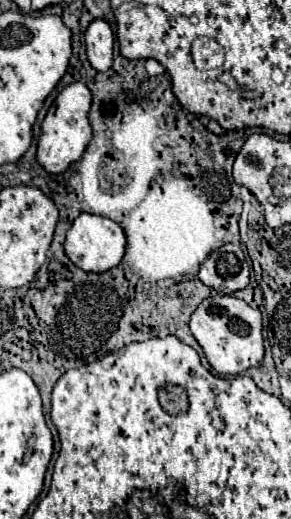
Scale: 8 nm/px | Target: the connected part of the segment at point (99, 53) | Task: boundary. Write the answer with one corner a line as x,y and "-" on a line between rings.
104,19
90,23
86,31
86,53
96,71
108,71
112,67
114,33

